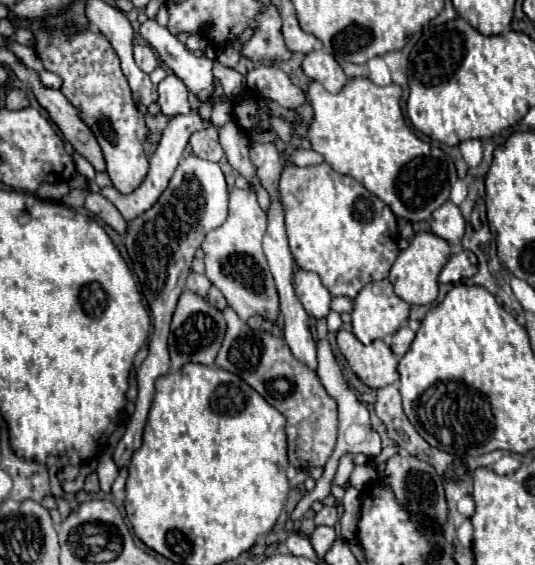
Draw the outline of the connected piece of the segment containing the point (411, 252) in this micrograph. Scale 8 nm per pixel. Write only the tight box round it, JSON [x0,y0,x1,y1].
[390,232,450,304]

